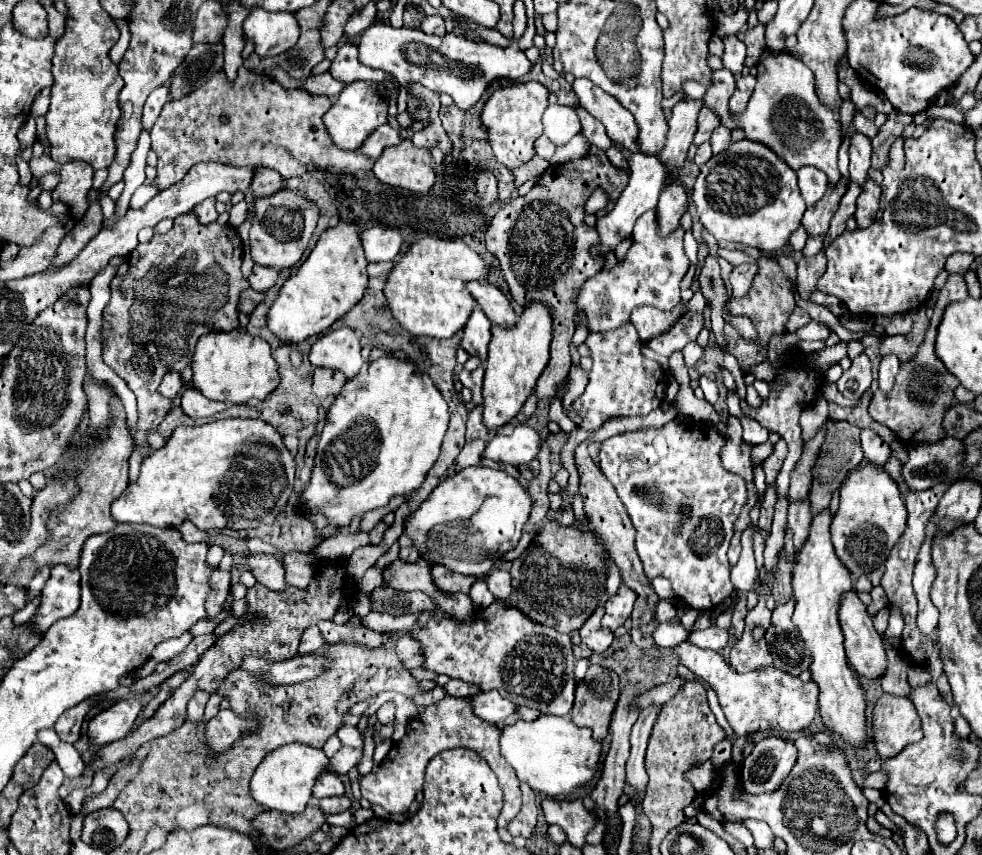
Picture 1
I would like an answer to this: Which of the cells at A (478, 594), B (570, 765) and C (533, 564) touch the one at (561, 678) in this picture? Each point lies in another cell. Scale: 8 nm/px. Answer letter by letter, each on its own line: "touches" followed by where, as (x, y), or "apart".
A: touches (486, 607)
B: touches (554, 715)
C: touches (534, 619)

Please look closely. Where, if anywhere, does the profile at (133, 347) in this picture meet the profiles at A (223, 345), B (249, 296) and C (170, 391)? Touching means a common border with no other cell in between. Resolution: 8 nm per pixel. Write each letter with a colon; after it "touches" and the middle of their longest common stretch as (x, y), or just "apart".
A: touches (206, 333)
B: touches (238, 298)
C: touches (160, 383)

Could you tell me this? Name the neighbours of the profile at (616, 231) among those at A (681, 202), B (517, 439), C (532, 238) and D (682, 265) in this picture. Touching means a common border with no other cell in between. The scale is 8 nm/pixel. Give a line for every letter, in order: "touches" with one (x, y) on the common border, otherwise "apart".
A: touches (658, 198)
B: apart
C: touches (595, 244)
D: touches (639, 217)

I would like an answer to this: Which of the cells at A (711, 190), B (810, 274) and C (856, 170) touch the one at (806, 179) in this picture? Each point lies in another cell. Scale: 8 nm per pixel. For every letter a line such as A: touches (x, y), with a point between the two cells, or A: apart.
A: touches (799, 190)
B: apart
C: apart

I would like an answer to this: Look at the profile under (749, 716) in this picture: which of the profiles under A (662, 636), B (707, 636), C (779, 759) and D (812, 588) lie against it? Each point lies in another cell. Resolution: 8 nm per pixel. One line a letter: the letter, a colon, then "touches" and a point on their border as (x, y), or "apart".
A: touches (678, 643)
B: touches (701, 647)
C: touches (784, 734)
D: touches (818, 694)

